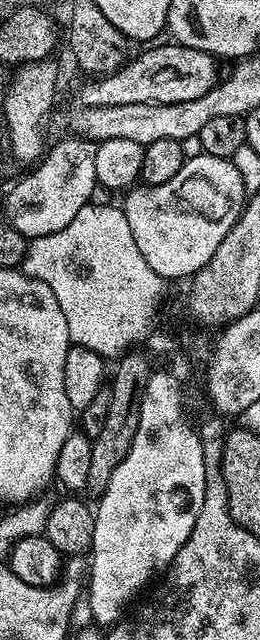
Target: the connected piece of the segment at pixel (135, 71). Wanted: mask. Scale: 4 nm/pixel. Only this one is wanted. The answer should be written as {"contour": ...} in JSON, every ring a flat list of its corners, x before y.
{"contour":[[178,43,161,45,129,60,115,74,88,80,79,91,77,101,84,110,113,105,182,104,193,101,210,91,217,82,214,56,202,50,191,49]]}

